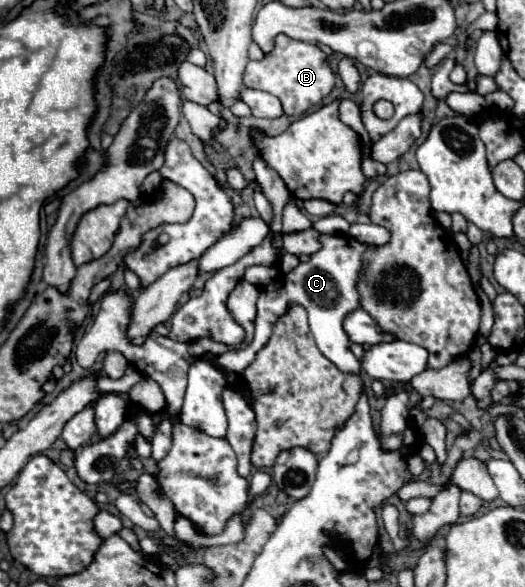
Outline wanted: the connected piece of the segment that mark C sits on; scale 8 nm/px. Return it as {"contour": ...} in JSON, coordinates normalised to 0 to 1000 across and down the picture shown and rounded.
{"contour":[[[610,400],[610,424],[590,434],[590,445],[568,448],[552,465],[533,468],[522,482],[495,492],[488,516],[488,567],[484,581],[461,598],[434,598],[419,605],[419,622],[438,632],[465,632],[488,608],[488,601],[507,588],[518,571],[518,557],[530,540],[541,533],[549,516],[571,516],[587,530],[590,564],[602,578],[606,595],[655,635],[686,635],[686,615],[667,598],[667,578],[655,567],[651,547],[655,540],[686,523],[686,503],[678,496],[678,475],[690,451],[690,431],[697,417],[678,411],[674,404],[655,400]]]}

